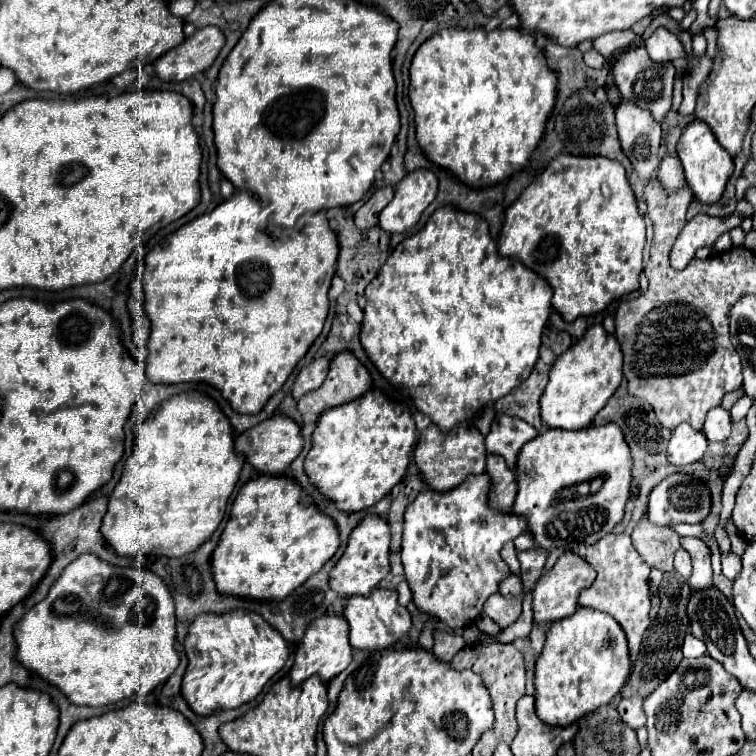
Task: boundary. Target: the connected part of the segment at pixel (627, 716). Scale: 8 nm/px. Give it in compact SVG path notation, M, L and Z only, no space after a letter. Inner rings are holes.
M640 696L622 698L620 704L618 704L618 714L632 730L646 726L646 716L642 712L642 698Z

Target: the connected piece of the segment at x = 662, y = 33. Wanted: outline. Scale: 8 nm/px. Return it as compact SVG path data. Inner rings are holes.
M658 28L658 30L646 40L646 50L648 50L648 56L650 56L652 60L656 60L658 64L686 58L684 44L676 38L676 34L672 34L672 32L666 30L666 28Z

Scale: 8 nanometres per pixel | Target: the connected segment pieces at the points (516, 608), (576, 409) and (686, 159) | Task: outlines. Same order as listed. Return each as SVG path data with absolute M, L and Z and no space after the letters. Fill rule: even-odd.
M492 594L484 604L484 614L490 616L500 628L508 628L522 612L522 600L506 600L500 594Z
M590 326L586 334L568 352L560 354L560 360L552 366L548 386L540 398L542 420L550 428L580 430L592 424L594 416L604 408L612 392L620 386L624 354L614 334L608 334L602 326Z
M694 120L680 136L678 144L676 144L676 152L678 152L678 158L682 162L682 168L686 172L686 182L688 182L688 188L692 190L694 198L700 202L700 204L716 204L720 202L724 190L726 190L726 184L734 172L734 160L732 156L718 144L716 136L712 134L712 130L708 128L708 124L700 122L700 120Z

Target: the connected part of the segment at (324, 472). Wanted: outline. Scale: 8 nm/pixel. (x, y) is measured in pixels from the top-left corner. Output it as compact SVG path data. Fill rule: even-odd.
M372 388L364 396L348 404L330 408L320 416L316 430L312 434L312 448L304 460L304 468L310 480L320 488L320 492L336 502L338 510L358 512L380 502L404 478L406 468L410 464L414 442L416 442L416 426L410 406L406 402L392 402L382 390Z

